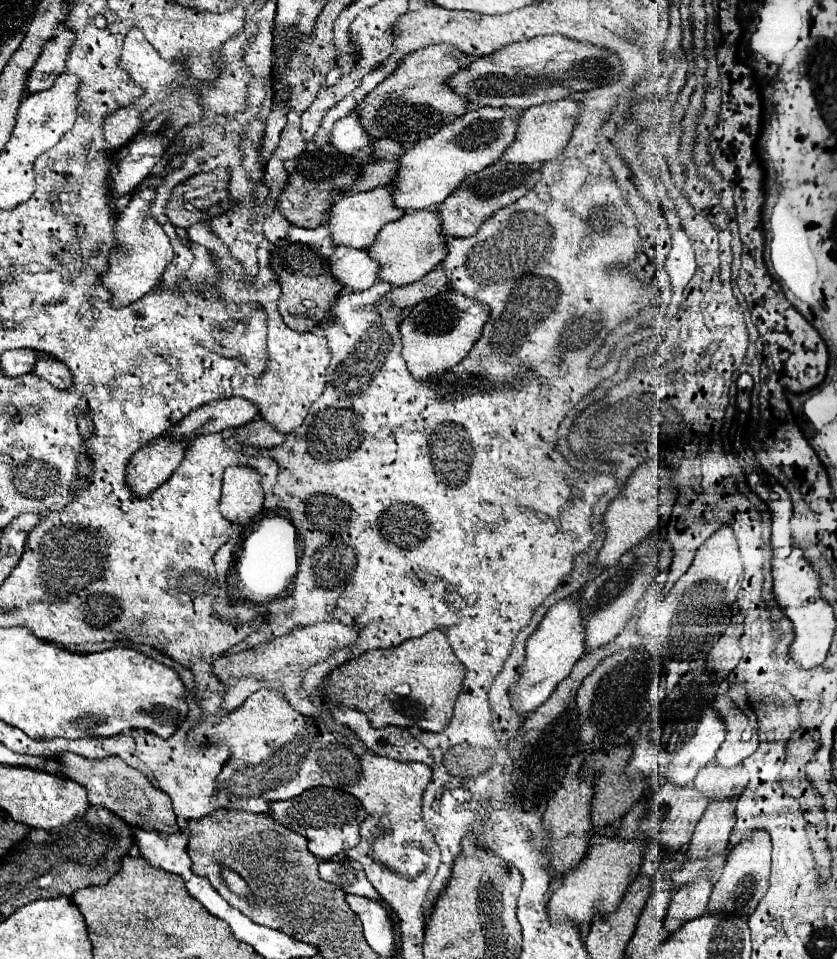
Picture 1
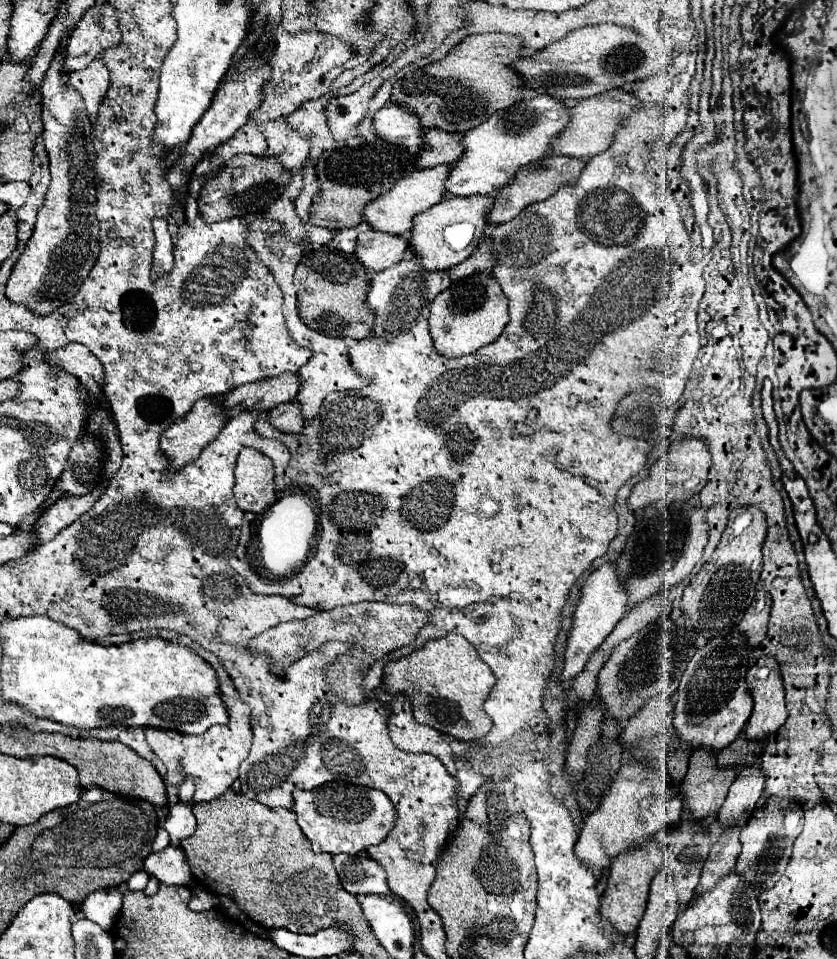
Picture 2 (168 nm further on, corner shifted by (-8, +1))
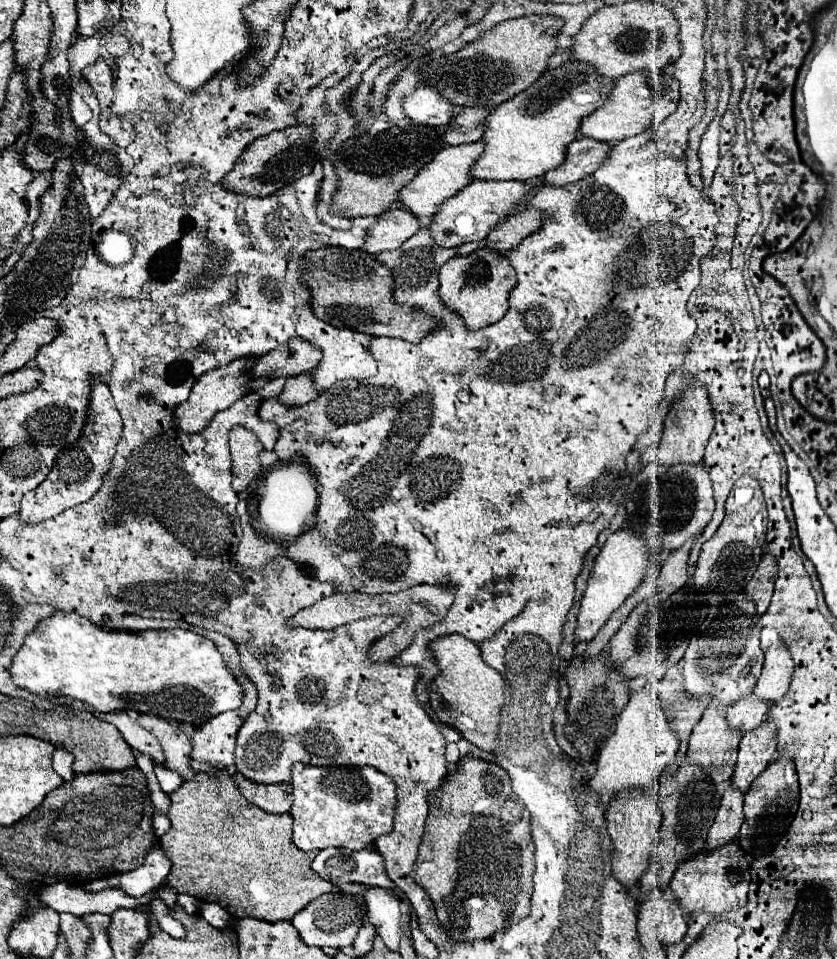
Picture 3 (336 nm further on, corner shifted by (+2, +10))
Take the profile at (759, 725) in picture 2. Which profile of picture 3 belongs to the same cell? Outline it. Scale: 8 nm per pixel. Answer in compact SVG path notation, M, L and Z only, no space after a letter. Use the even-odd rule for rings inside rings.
M762 630L760 648L764 652L764 668L754 688L754 696L766 700L768 704L776 704L788 690L794 662L784 640L774 630Z

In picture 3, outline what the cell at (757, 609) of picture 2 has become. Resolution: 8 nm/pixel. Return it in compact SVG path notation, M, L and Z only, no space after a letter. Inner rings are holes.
M764 554L756 574L752 576L752 580L748 582L744 594L750 602L754 602L756 606L756 616L762 616L770 604L772 598L772 590L774 590L774 574L776 574L776 566L774 566L774 556L772 554Z

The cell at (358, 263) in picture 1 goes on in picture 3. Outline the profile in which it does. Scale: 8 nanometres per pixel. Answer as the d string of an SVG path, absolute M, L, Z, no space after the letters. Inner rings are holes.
M390 208L382 212L374 226L368 228L364 250L368 254L380 254L384 250L396 250L402 242L406 242L410 236L418 232L420 224L418 218L414 218L410 212Z

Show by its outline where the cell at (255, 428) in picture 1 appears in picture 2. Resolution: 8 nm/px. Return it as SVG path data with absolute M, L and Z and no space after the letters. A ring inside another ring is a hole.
M294 401L276 405L270 409L270 423L282 433L298 433L304 427L304 417L300 415L300 405Z

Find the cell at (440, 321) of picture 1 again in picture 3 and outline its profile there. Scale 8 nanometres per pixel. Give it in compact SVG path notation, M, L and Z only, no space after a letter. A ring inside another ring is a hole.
M482 248L480 252L476 250L468 256L456 256L440 268L438 276L440 302L452 312L456 312L468 330L482 330L498 322L498 318L506 314L508 294L516 282L512 272L514 269L510 262L506 262L506 257L488 248Z

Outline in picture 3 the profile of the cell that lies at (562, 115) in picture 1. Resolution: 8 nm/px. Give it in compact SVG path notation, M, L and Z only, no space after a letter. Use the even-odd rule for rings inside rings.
M632 72L626 74L612 84L612 92L604 106L596 108L592 114L584 116L580 122L578 134L582 138L594 138L598 142L616 142L620 138L634 136L656 122L662 122L668 114L676 110L680 100L678 82L664 74L648 74L648 72Z

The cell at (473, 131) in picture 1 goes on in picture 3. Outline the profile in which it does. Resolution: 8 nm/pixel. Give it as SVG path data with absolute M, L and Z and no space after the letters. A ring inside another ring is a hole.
M570 62L560 68L546 70L546 74L542 74L528 90L498 104L488 114L488 118L482 124L484 134L480 138L480 142L484 144L484 152L470 168L470 176L478 180L518 180L518 182L544 176L550 168L556 168L558 164L562 164L566 146L578 136L580 118L590 114L596 106L602 106L602 102L610 94L610 86L612 86L612 80L598 78L594 74L594 68L586 64Z

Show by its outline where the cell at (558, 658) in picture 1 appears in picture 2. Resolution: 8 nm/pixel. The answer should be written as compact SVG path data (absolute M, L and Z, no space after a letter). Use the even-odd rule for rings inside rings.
M604 563L584 583L580 603L574 609L574 625L572 625L572 631L568 635L566 665L564 665L564 671L562 671L562 681L574 679L584 669L584 665L588 663L592 653L602 645L602 641L610 635L610 631L626 615L626 611L628 611L628 595L626 595L624 585L618 579L616 565Z

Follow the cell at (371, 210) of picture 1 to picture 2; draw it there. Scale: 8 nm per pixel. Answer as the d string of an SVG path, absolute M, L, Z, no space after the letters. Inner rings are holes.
M436 165L430 169L420 169L414 175L408 175L404 179L400 179L390 191L388 195L380 195L378 199L374 199L366 211L364 211L364 221L370 223L376 231L384 231L384 233L394 233L394 235L404 235L412 229L413 218L432 205L440 203L446 195L446 179L450 175L450 165Z

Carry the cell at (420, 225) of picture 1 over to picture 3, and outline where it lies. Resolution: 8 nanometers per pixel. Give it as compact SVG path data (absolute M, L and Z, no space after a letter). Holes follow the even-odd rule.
M472 180L466 188L450 196L442 202L442 206L436 210L432 224L428 226L428 232L436 246L440 248L456 248L466 242L480 242L486 238L492 226L496 226L508 212L516 208L518 202L524 200L532 192L532 186L524 182L498 182L498 180Z

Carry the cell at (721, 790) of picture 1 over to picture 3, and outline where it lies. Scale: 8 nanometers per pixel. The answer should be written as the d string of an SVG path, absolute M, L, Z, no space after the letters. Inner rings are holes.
M746 696L746 698L742 698L740 702L736 702L734 706L728 708L726 722L736 732L740 730L740 734L746 734L746 732L758 728L758 724L764 722L766 712L768 712L766 702L754 702L754 698Z

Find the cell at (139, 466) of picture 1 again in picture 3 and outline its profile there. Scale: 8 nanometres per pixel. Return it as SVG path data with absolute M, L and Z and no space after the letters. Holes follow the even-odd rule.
M242 358L242 360L234 360L230 362L228 366L222 366L218 370L212 370L212 372L206 372L202 374L202 378L198 378L198 382L194 384L190 396L186 402L178 404L174 408L174 422L178 424L178 428L186 434L194 434L194 432L202 432L214 418L216 412L222 412L226 410L230 404L234 404L236 400L240 400L246 392L248 392L248 370L250 366L250 360Z

